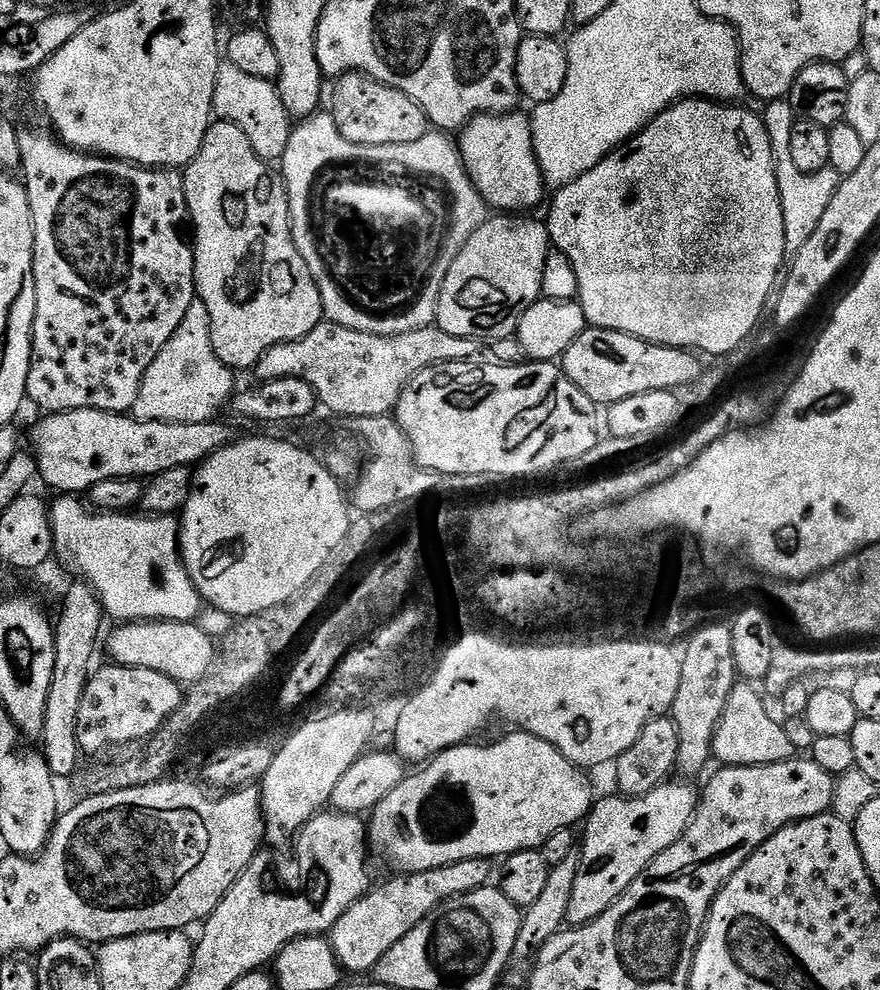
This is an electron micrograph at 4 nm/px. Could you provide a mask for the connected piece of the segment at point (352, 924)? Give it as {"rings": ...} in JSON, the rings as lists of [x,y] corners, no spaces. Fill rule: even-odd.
{"rings":[[[463,860],[425,872],[396,874],[393,880],[369,888],[367,894],[358,898],[358,902],[354,902],[354,906],[350,906],[332,927],[330,943],[341,969],[345,973],[371,973],[382,954],[386,954],[394,942],[402,942],[402,938],[406,938],[406,934],[410,934],[410,930],[414,930],[414,926],[418,926],[418,922],[439,904],[485,887],[489,883],[488,867],[487,860]]]}

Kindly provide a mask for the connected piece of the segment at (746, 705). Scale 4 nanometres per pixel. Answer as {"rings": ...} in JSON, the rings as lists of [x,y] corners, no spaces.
{"rings":[[[738,682],[726,700],[726,709],[723,710],[712,739],[713,757],[723,765],[777,764],[797,755],[797,743],[791,740],[789,731],[770,716],[760,698],[761,693],[753,688],[751,683]]]}

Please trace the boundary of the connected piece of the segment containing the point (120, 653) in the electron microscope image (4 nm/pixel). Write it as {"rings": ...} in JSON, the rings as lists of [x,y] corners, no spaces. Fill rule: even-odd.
{"rings":[[[124,622],[108,636],[108,652],[117,665],[156,670],[159,674],[189,686],[202,679],[216,660],[217,645],[196,622]]]}

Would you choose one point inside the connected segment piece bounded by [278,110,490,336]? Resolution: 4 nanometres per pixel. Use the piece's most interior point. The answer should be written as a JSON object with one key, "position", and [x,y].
{"position":[315,141]}

